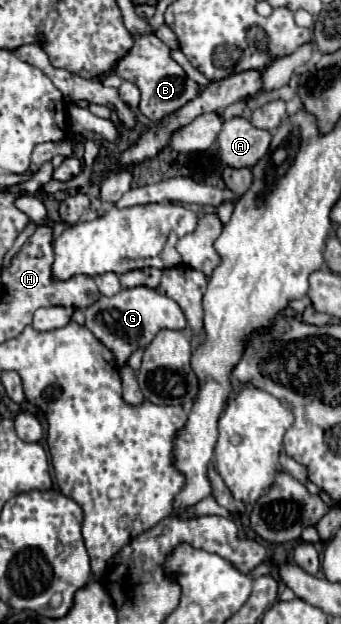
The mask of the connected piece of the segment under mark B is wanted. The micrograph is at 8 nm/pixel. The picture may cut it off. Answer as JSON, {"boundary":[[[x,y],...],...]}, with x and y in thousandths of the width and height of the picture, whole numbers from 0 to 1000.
{"boundary":[[[457,56],[393,59],[393,75],[346,98],[340,120],[405,136],[416,149],[411,178],[452,197],[469,194],[481,184],[522,178],[534,168],[581,152],[581,133],[551,127],[534,107],[499,91],[499,75],[481,72]]]}

